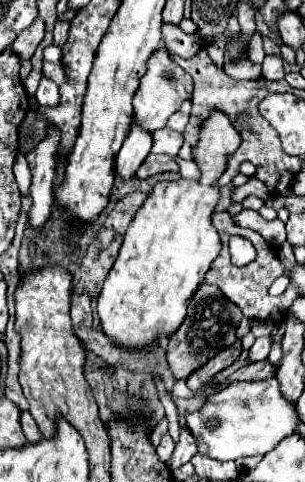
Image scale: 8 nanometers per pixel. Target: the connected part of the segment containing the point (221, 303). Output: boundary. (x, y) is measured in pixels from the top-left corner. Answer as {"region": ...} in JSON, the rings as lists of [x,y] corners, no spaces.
{"region":[[[202,284],[188,304],[188,316],[184,324],[176,330],[176,334],[168,340],[168,364],[176,380],[186,380],[196,368],[202,368],[210,358],[214,358],[220,350],[232,346],[236,342],[236,330],[242,320],[240,308],[228,302],[228,298],[210,284]]]}

